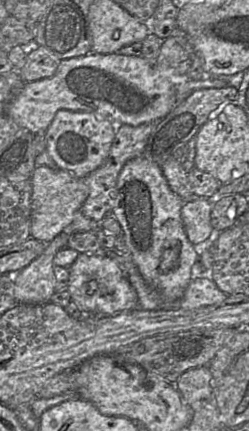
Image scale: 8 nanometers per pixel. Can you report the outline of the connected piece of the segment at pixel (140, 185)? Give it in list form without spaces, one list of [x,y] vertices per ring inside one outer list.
[[[141,155],[129,160],[122,168],[113,214],[122,227],[127,247],[141,276],[167,301],[182,298],[192,279],[192,267],[200,257],[182,223],[183,204],[184,201],[171,190],[157,163]]]

